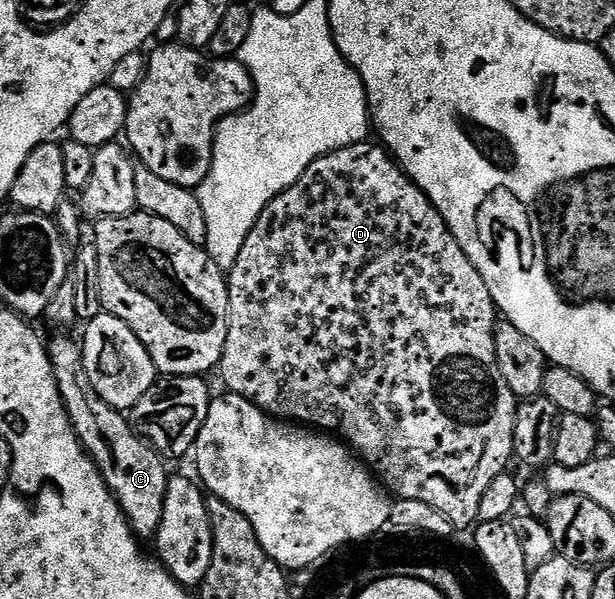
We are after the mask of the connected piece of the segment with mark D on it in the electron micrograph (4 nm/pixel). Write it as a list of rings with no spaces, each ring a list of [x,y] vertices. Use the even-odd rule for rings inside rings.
[[[370,140],[359,141],[356,145],[346,145],[319,157],[303,172],[301,179],[297,179],[297,183],[275,196],[261,211],[241,247],[241,255],[237,255],[237,263],[229,271],[228,338],[225,339],[217,373],[227,384],[226,392],[241,395],[268,417],[334,435],[358,454],[368,470],[396,498],[431,506],[454,528],[472,528],[478,522],[485,491],[499,474],[506,472],[509,461],[514,458],[514,433],[519,420],[519,399],[505,382],[497,363],[495,300],[489,287],[485,287],[485,279],[481,279],[477,267],[469,255],[465,255],[461,243],[457,243],[427,194],[419,190],[418,185],[403,172],[403,166],[382,144],[371,144]]]

